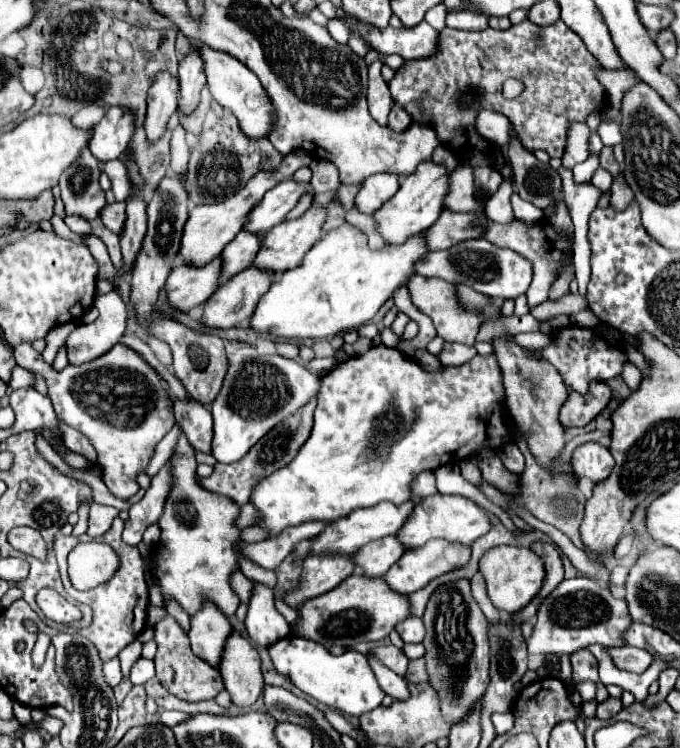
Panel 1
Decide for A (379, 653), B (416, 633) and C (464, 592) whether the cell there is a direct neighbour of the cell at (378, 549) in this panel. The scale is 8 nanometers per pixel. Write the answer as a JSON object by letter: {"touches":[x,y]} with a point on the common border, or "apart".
{"A":"apart","B":"apart","C":"apart"}

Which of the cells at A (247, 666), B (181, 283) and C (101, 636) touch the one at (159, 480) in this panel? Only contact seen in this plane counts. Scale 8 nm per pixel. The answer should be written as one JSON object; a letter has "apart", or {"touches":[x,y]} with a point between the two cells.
{"A":"apart","B":"apart","C":{"touches":[123,540]}}

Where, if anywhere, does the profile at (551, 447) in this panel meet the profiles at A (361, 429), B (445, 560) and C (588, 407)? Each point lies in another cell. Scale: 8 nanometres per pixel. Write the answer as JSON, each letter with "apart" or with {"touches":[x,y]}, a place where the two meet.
{"A":{"touches":[503,384]},"B":"apart","C":{"touches":[559,412]}}

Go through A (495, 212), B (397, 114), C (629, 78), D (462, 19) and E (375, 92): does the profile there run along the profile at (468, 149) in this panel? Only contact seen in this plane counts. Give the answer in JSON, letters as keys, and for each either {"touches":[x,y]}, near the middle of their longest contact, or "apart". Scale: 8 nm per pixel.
{"A":{"touches":[497,189]},"B":{"touches":[405,110]},"C":{"touches":[601,85]},"D":{"touches":[466,29]},"E":{"touches":[390,93]}}

